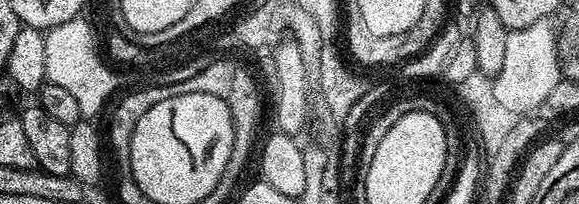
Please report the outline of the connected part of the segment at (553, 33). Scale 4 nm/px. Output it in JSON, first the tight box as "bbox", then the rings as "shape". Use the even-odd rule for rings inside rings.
{"bbox":[493,20,562,116],"shape":[[[539,20],[528,27],[511,29],[506,40],[505,61],[502,70],[493,77],[493,103],[507,108],[517,116],[528,116],[546,100],[547,95],[560,84],[562,75],[557,56],[557,31],[552,22]]]}

